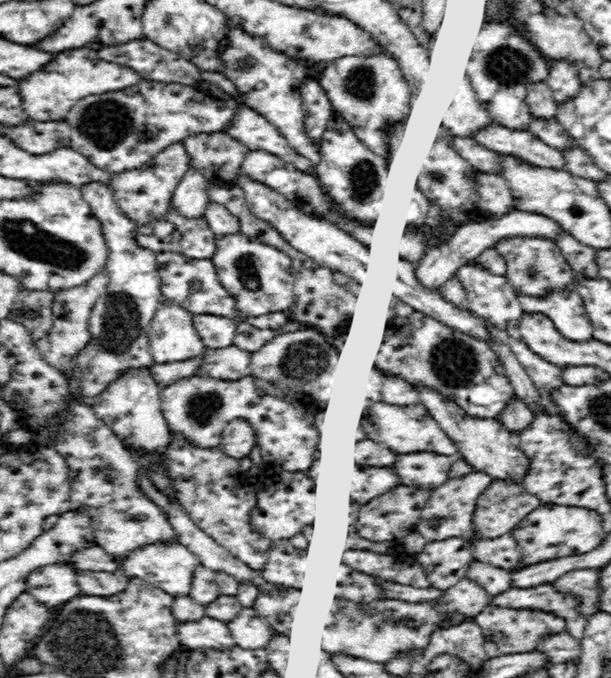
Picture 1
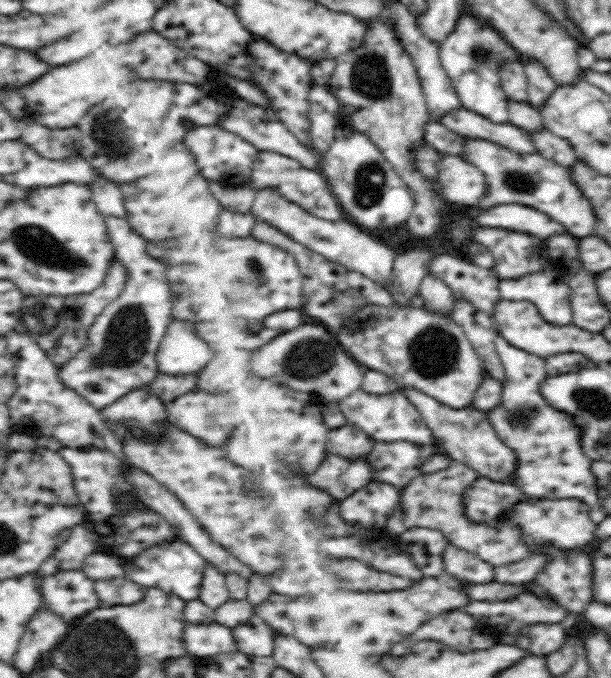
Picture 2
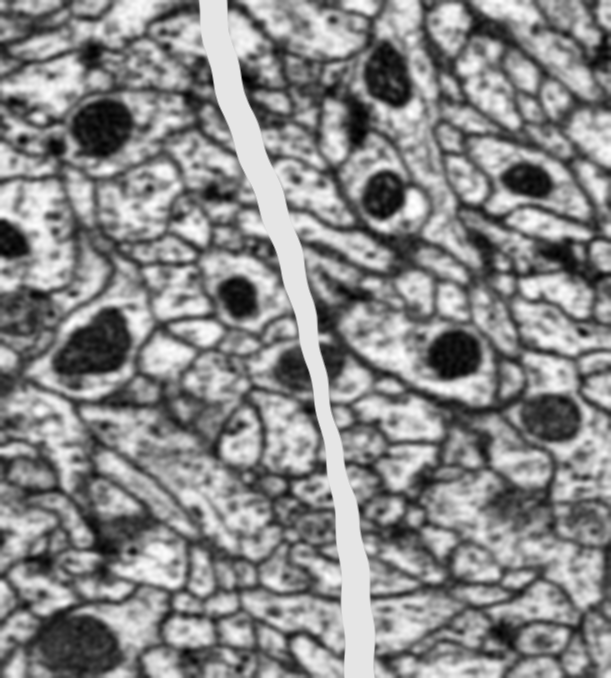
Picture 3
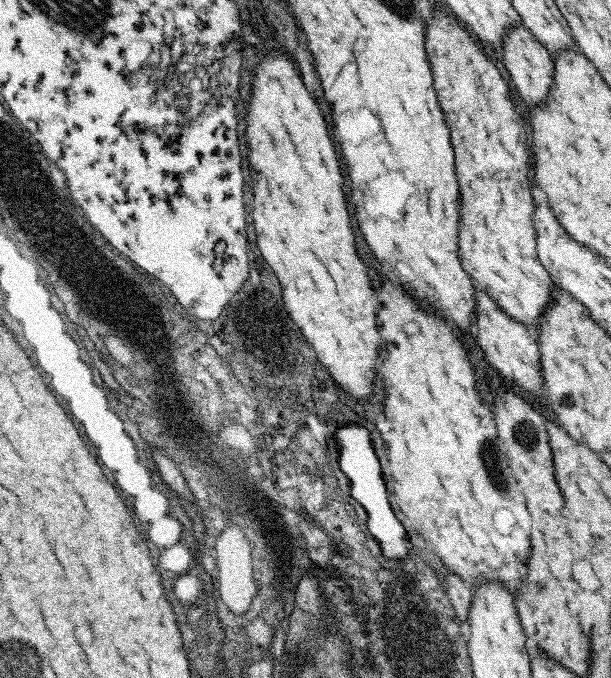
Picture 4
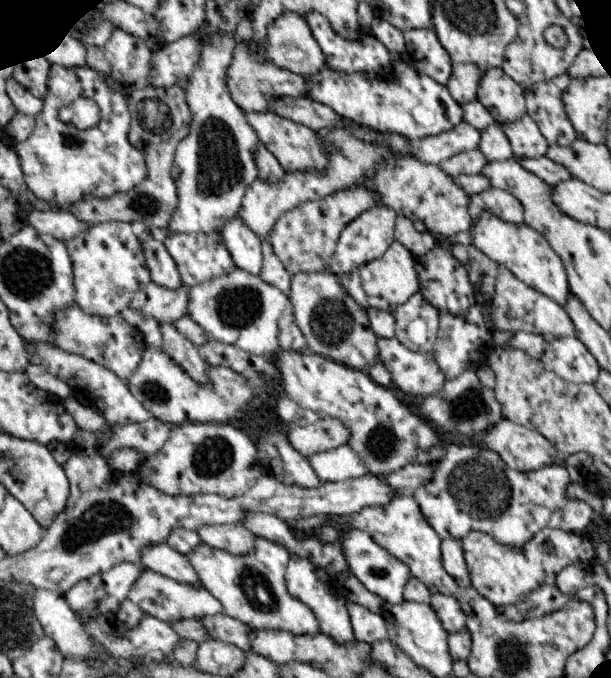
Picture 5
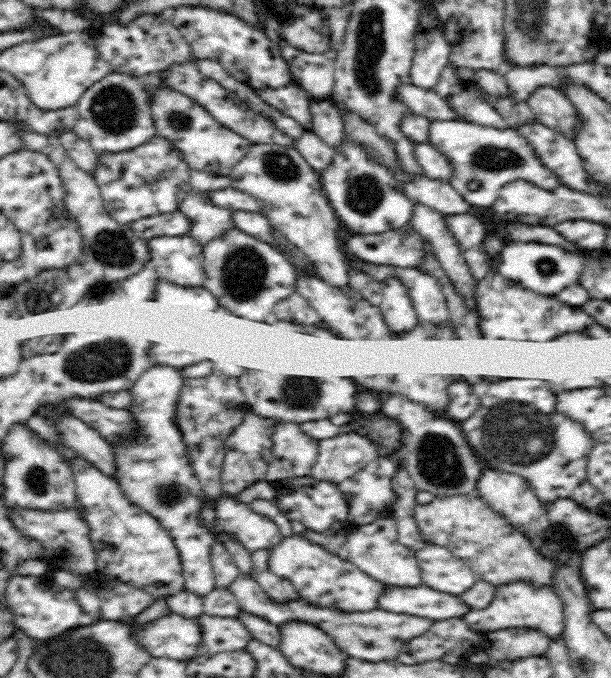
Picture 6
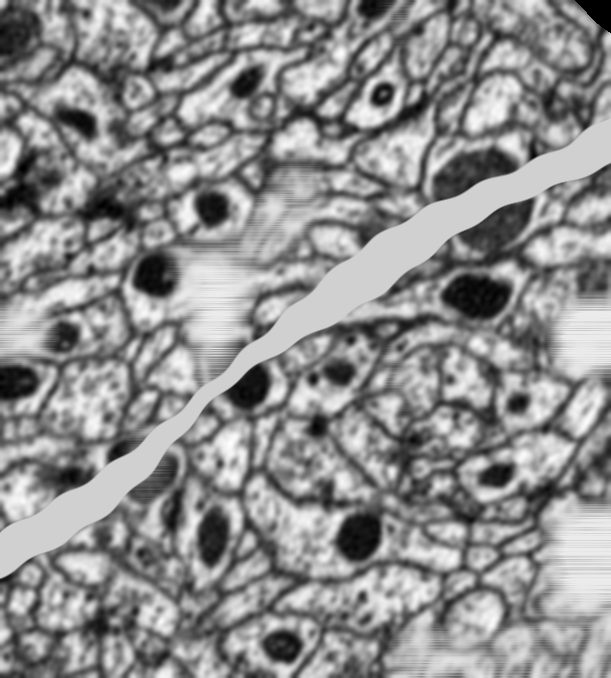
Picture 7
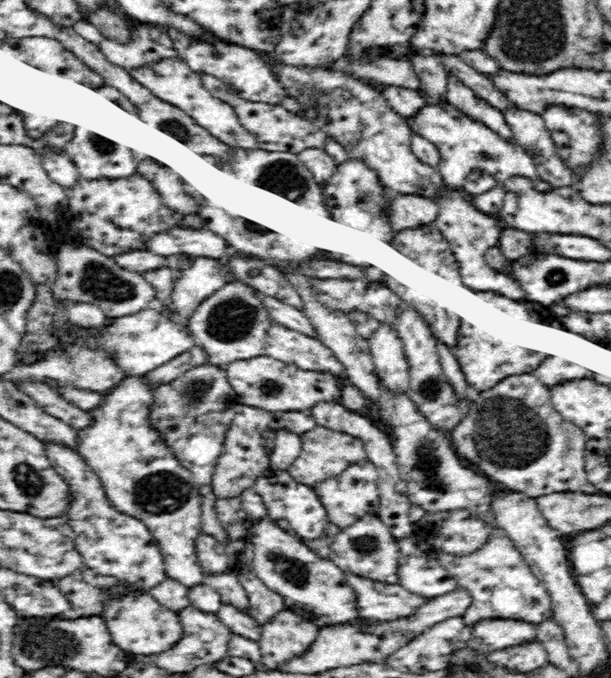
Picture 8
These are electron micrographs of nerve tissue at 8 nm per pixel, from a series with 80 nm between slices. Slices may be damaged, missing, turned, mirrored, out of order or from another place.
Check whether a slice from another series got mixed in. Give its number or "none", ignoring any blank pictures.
4

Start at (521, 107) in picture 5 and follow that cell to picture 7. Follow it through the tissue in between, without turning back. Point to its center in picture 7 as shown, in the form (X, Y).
(472, 619)

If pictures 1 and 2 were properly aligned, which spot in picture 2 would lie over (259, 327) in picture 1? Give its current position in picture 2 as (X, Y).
(268, 324)

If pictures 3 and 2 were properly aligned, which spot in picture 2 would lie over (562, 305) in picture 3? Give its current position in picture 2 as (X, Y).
(540, 303)

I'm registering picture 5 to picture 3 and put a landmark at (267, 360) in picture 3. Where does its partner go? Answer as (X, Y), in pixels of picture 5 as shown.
(306, 300)

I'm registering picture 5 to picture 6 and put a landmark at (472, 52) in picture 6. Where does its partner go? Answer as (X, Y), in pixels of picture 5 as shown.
(136, 619)

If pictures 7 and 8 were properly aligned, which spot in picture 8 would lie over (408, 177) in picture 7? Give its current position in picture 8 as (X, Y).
(483, 372)

